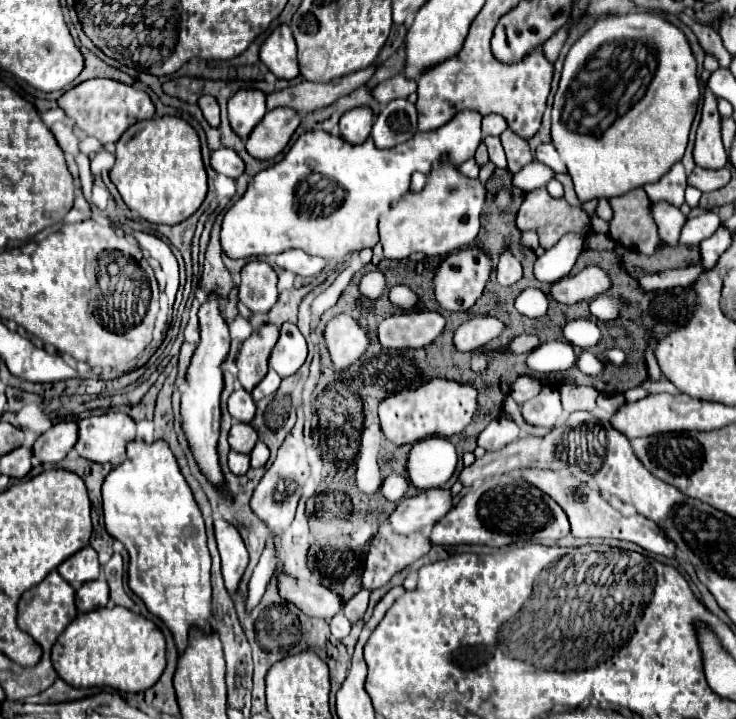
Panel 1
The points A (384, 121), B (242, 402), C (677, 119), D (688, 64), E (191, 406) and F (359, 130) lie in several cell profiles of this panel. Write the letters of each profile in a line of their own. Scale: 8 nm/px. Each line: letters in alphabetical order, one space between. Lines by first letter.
A
B
C D
E
F

